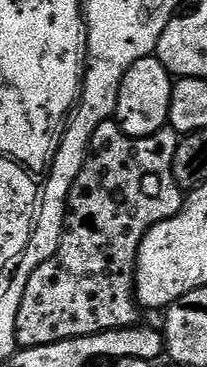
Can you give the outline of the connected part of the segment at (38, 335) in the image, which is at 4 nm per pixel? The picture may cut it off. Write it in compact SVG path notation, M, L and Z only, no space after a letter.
M113 119L100 123L100 127L96 127L90 140L90 151L86 154L86 162L80 175L76 175L76 183L72 187L70 198L66 204L66 226L62 228L60 247L56 247L56 255L52 255L52 259L40 263L40 267L36 267L36 271L32 271L32 275L28 279L28 287L24 287L24 295L20 299L20 311L16 315L16 343L19 347L24 349L44 347L48 343L60 343L64 339L76 339L84 335L96 335L100 331L112 331L120 327L139 324L140 306L134 295L134 268L138 265L138 248L144 235L153 225L159 225L162 221L176 216L184 204L184 191L174 178L174 156L179 140L178 132L169 127L156 131L156 135L151 137L124 135L124 131L120 131L118 122Z

